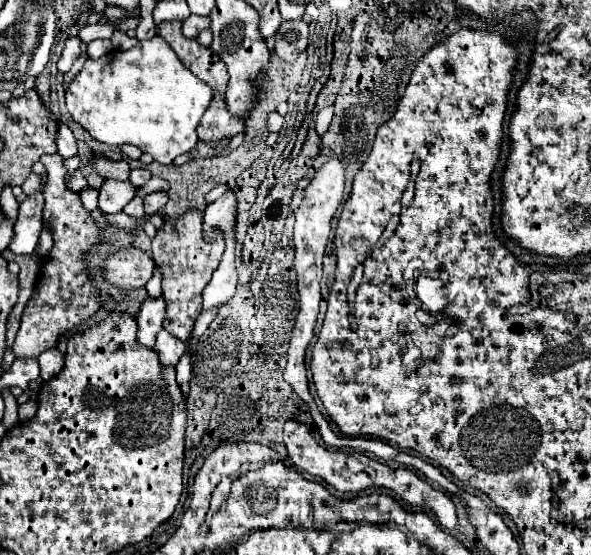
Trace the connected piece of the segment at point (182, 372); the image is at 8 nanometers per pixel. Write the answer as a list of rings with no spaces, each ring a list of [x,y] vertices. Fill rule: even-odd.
[[[188,352],[180,358],[180,362],[176,366],[176,382],[178,382],[180,390],[182,390],[182,394],[186,396],[188,384],[190,384],[190,356],[188,356]]]

